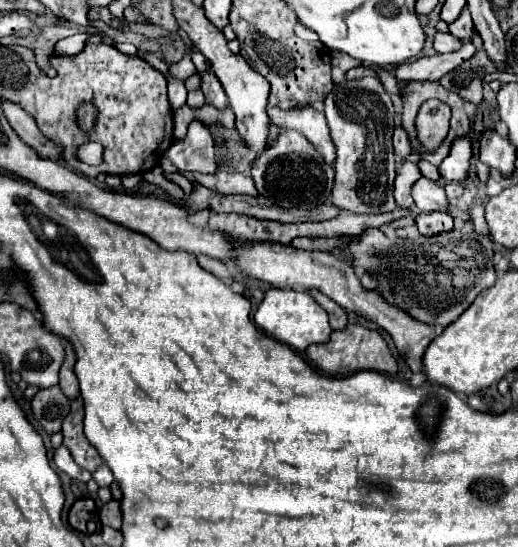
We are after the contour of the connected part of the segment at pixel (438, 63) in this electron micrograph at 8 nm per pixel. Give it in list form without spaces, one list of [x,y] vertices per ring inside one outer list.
[[[472,42],[464,44],[460,50],[450,54],[436,54],[430,58],[418,58],[410,64],[402,64],[396,68],[398,82],[404,80],[440,80],[444,74],[460,66],[466,58],[470,58],[476,52],[476,46]]]

